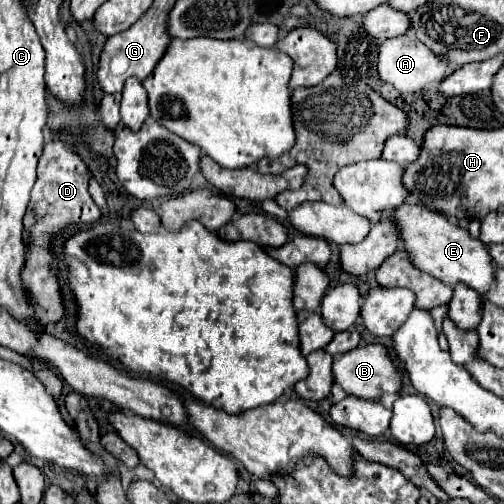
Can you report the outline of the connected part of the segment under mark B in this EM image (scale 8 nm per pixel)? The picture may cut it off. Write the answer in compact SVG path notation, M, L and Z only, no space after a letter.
M382 345L356 347L340 357L334 357L332 375L334 375L334 383L340 385L346 391L346 395L372 399L372 401L380 399L382 393L398 393L400 385L402 385L400 371L396 369L394 361L388 357L386 347L382 347Z

